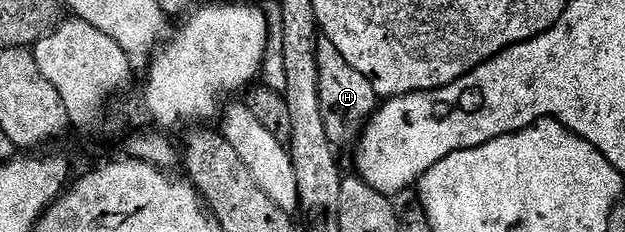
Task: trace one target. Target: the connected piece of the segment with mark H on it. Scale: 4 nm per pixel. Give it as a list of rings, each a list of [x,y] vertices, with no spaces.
[[[323,38],[316,41],[318,54],[318,102],[322,106],[322,122],[326,122],[326,138],[334,146],[351,145],[359,137],[367,124],[369,116],[378,107],[378,97],[370,78],[366,74],[358,74],[342,54],[334,46],[334,42]]]

